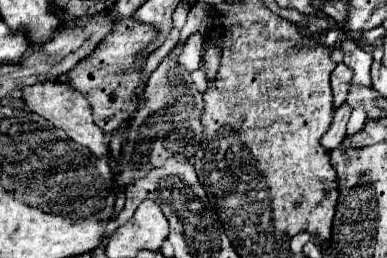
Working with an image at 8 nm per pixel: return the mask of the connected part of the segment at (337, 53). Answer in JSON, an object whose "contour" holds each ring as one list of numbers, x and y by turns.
{"contour":[[333,49,331,57,337,61,335,71,331,73,331,89,333,89,333,93,335,93,335,107,341,107,341,105,345,103,347,89,349,89,349,83,351,83,351,79,353,79,353,71,349,71,347,65,343,63,341,49]]}

